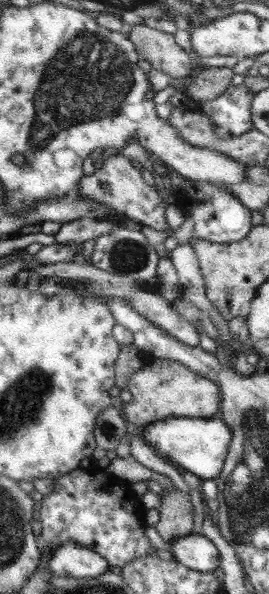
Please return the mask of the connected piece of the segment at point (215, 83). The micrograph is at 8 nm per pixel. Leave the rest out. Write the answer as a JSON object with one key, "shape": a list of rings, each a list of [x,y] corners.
{"shape":[[[199,67],[185,82],[183,92],[194,101],[208,101],[228,89],[234,74],[232,68]]]}

